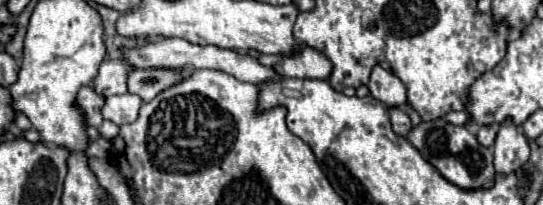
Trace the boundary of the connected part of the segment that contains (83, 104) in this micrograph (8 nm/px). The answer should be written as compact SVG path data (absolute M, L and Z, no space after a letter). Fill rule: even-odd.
M83 86L79 92L77 92L77 100L75 104L79 104L79 110L83 112L83 120L87 126L95 126L99 128L103 118L101 118L101 106L103 106L105 98L97 96L91 86Z

